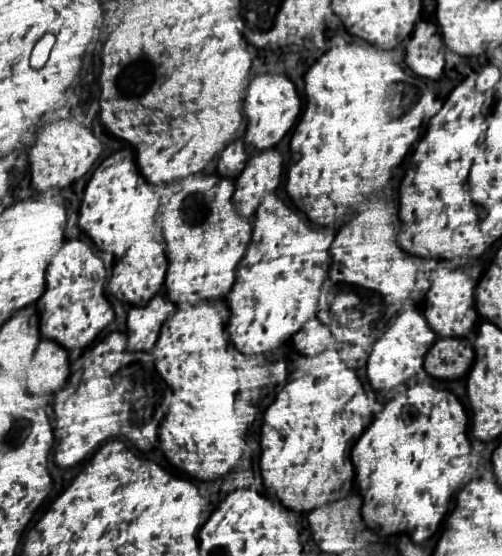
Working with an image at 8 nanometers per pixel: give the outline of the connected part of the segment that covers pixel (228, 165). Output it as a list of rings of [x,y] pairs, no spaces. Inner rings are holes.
[[[234,139],[220,155],[218,159],[218,173],[226,179],[236,179],[244,165],[246,165],[246,159],[248,159],[248,153],[246,153],[246,147],[244,147],[244,141],[242,139]]]

